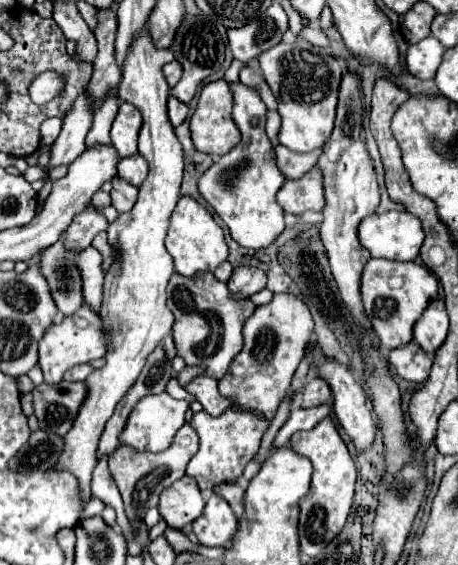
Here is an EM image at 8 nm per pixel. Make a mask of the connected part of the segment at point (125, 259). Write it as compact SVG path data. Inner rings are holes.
M147 24L135 34L129 54L123 62L123 78L119 84L119 98L137 106L143 114L143 128L139 132L139 154L149 162L149 176L139 188L139 198L135 206L119 214L113 224L109 224L109 244L115 248L115 258L105 272L101 318L105 320L107 332L111 334L111 344L105 356L105 366L93 370L87 376L89 394L71 426L65 434L65 450L59 456L57 466L71 470L81 484L81 494L85 502L91 498L91 472L97 464L97 442L103 432L105 422L113 416L117 402L127 394L127 390L137 382L149 352L171 332L173 314L167 308L165 286L171 278L173 260L165 248L165 234L169 228L171 212L179 200L179 186L183 176L183 148L173 132L167 116L169 84L165 82L163 66L175 56L169 48L157 48L149 36Z

